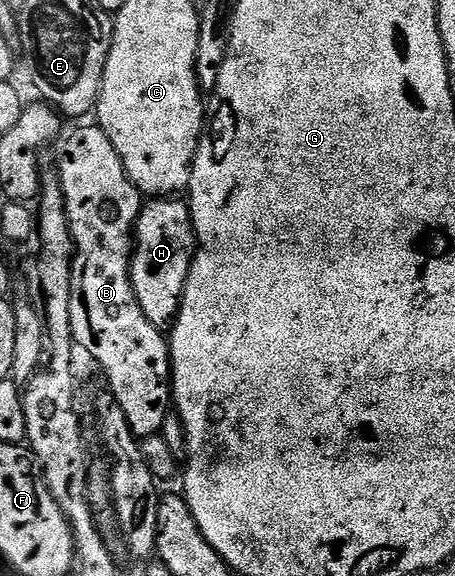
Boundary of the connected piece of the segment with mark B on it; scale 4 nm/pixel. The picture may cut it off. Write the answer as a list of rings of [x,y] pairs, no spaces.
[[[99,124],[84,125],[81,129],[76,129],[68,138],[63,138],[64,146],[60,149],[60,169],[58,168],[58,176],[60,178],[60,186],[64,192],[66,199],[66,207],[64,210],[68,213],[68,222],[70,223],[70,231],[72,232],[72,243],[75,249],[74,260],[72,263],[72,298],[70,299],[70,327],[72,328],[72,340],[77,346],[80,345],[100,364],[102,372],[108,376],[107,388],[115,393],[116,401],[122,403],[122,411],[126,411],[126,423],[130,423],[132,433],[138,439],[152,437],[161,432],[163,424],[173,408],[172,400],[172,354],[170,352],[170,341],[161,330],[154,327],[154,323],[150,323],[150,319],[146,319],[146,315],[142,311],[142,307],[136,302],[136,296],[132,290],[132,254],[134,252],[134,230],[136,220],[140,218],[140,210],[142,208],[142,194],[138,187],[134,187],[134,183],[126,175],[122,159],[118,155],[118,151],[114,151],[114,143],[110,143],[110,139],[106,135],[106,131],[101,129]]]

